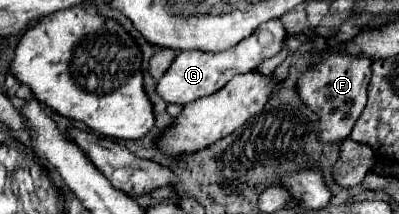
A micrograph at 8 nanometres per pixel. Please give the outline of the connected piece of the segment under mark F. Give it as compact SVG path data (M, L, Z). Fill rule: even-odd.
M325 55L319 67L305 71L297 81L297 95L319 115L317 139L321 143L341 143L351 135L355 121L361 117L367 103L367 85L371 79L371 59L347 59L347 55Z

